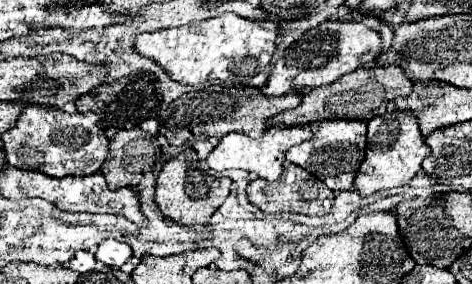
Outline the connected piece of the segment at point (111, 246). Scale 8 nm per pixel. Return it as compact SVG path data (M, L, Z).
M105 239L95 251L95 259L109 267L121 267L127 259L131 259L131 247L115 239Z

